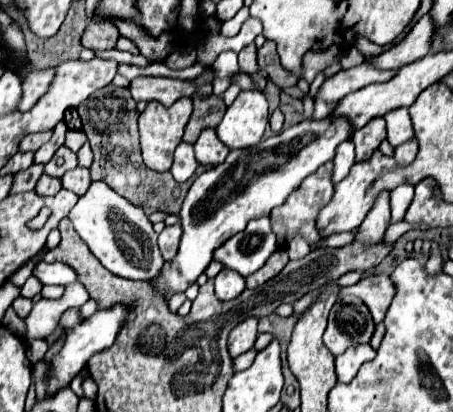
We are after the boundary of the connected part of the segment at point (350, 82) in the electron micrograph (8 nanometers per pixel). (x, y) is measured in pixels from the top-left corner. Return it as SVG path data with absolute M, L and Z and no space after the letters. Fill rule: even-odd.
M359 64L359 66L355 66L355 68L349 68L349 70L339 70L337 74L333 74L333 76L329 76L325 82L323 82L323 86L319 88L319 92L317 92L317 96L315 96L315 110L313 110L313 120L323 120L333 108L335 108L335 104L343 98L343 96L347 96L347 94L351 94L351 92L355 92L355 90L359 90L359 88L363 88L363 86L367 86L367 84L375 84L375 82L387 82L387 80L391 80L395 76L395 72L389 72L389 70L377 70L377 68L371 68L369 64Z

